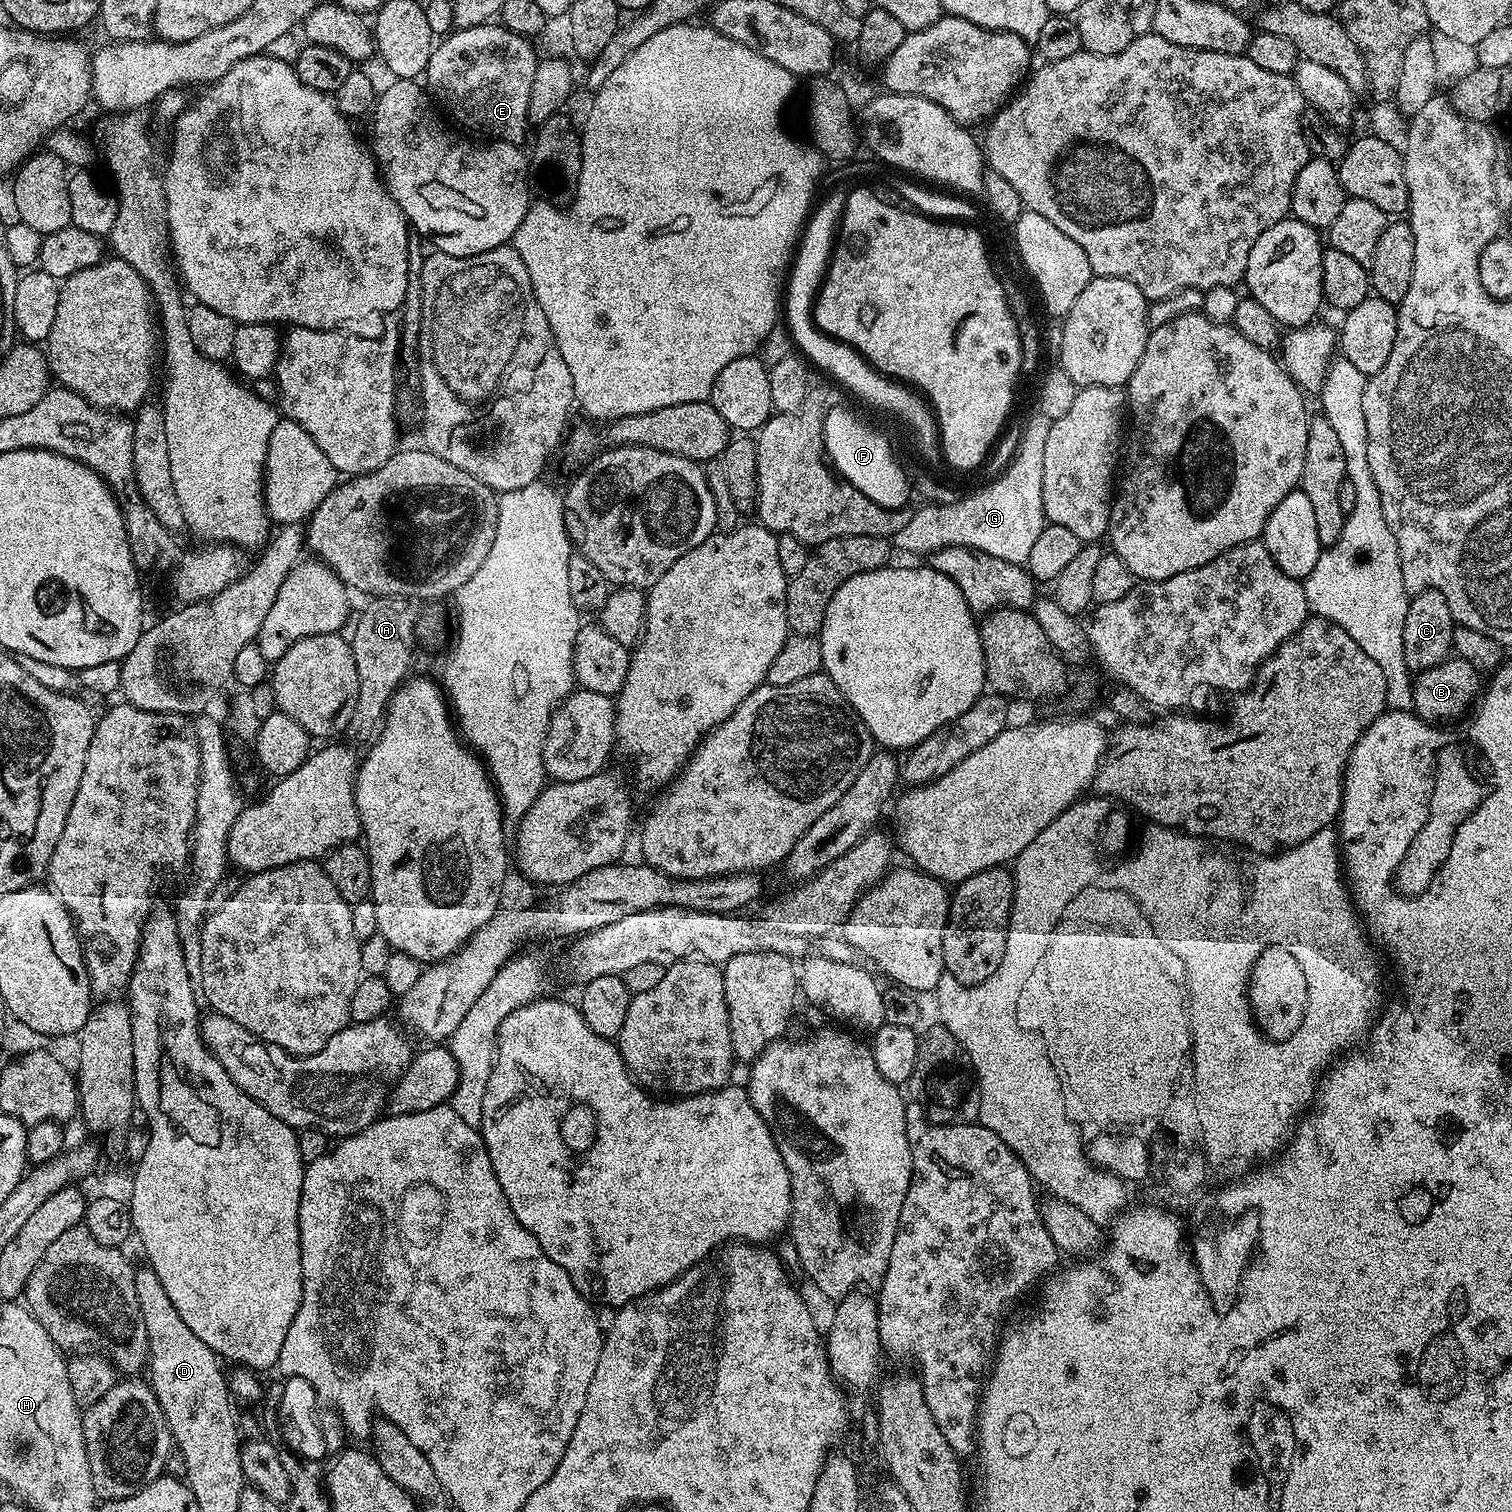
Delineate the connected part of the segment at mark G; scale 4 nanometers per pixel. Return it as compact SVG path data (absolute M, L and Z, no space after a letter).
M1036 414L1020 436L1020 449L1012 465L993 484L969 496L961 495L952 504L925 503L924 508L915 509L910 522L894 537L895 547L912 556L927 558L948 546L970 546L994 554L1002 562L1027 565L1030 550L1046 523L1042 506L1042 458L1046 458L1046 438L1052 422L1050 417Z

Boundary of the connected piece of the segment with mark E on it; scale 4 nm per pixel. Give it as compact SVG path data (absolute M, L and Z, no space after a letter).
M499 22L456 28L433 47L426 73L427 91L439 103L440 100L444 103L445 110L461 124L461 129L469 128L464 130L472 134L485 132L485 137L504 140L508 144L523 145L528 128L530 132L530 86L534 82L534 70L538 63L538 55L536 56L532 49L532 44L529 37L514 34Z

